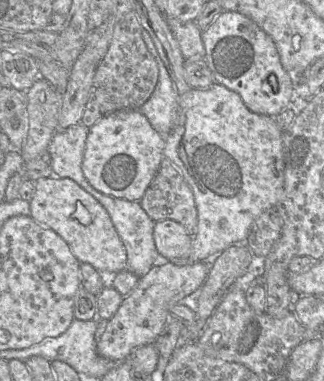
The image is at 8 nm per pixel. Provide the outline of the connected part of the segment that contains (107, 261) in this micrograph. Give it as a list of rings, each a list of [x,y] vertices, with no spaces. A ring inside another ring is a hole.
[[[39,178],[29,204],[30,217],[61,236],[80,263],[89,263],[107,278],[128,268],[126,248],[107,210],[71,178]]]

